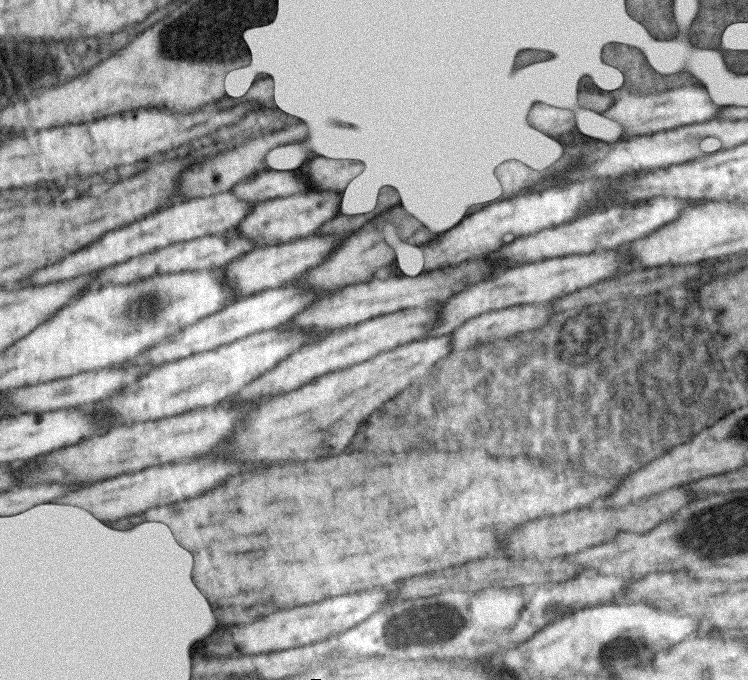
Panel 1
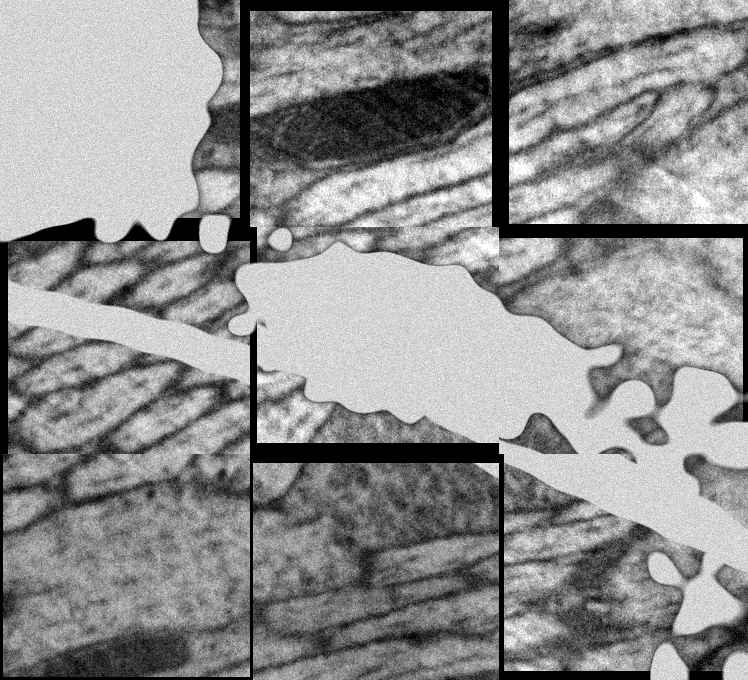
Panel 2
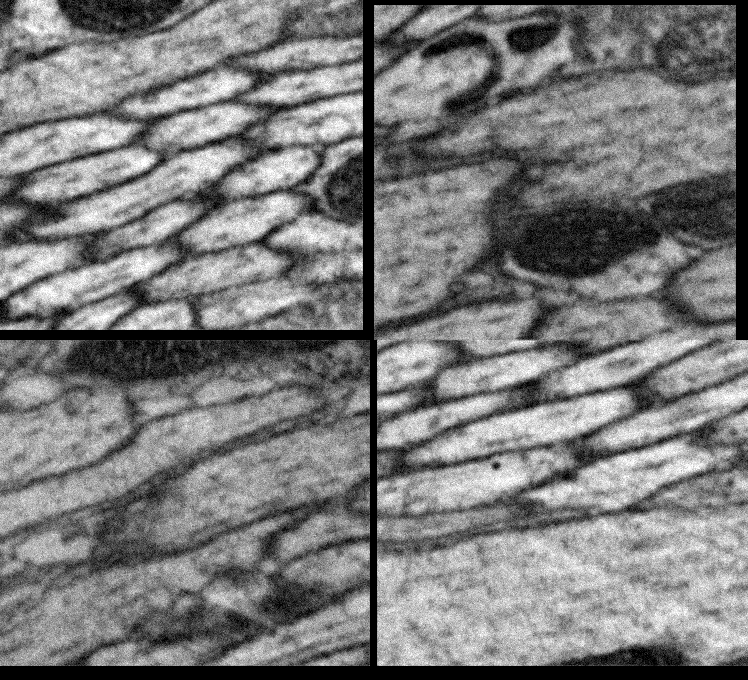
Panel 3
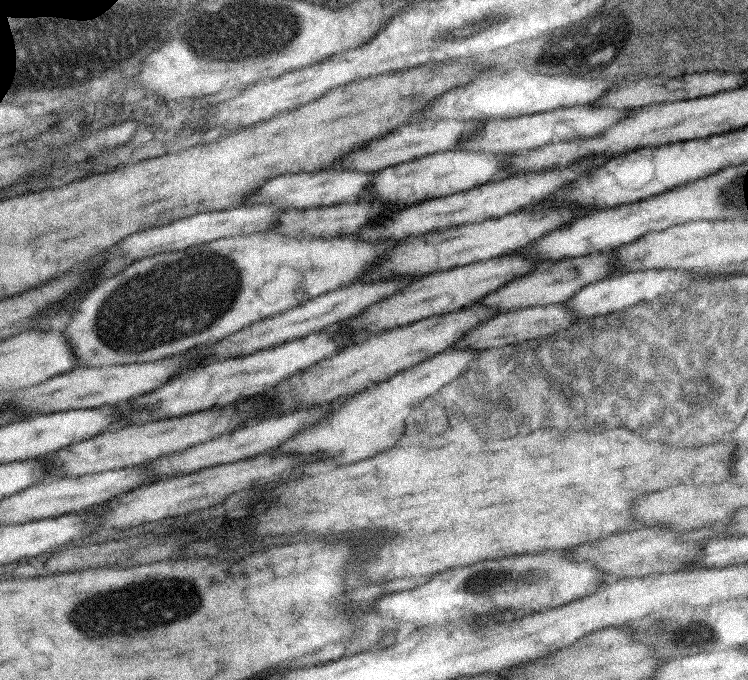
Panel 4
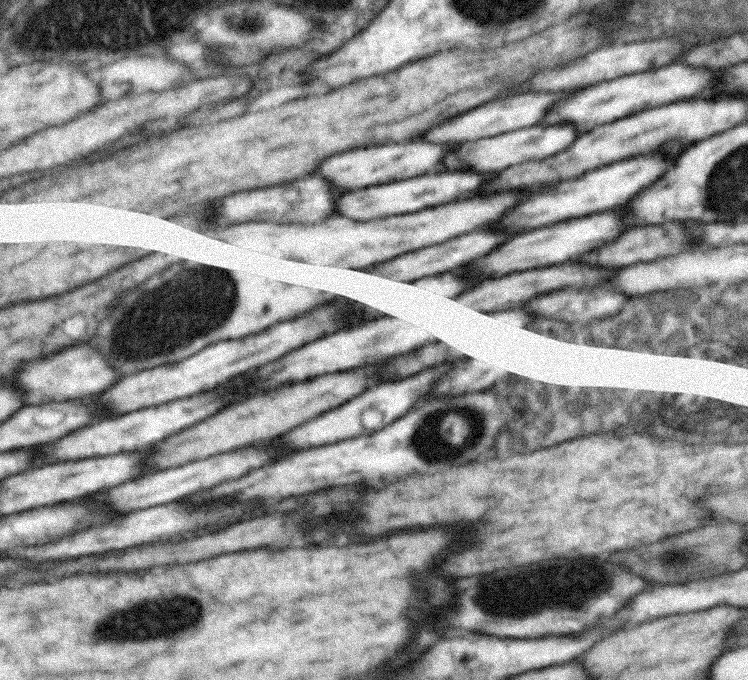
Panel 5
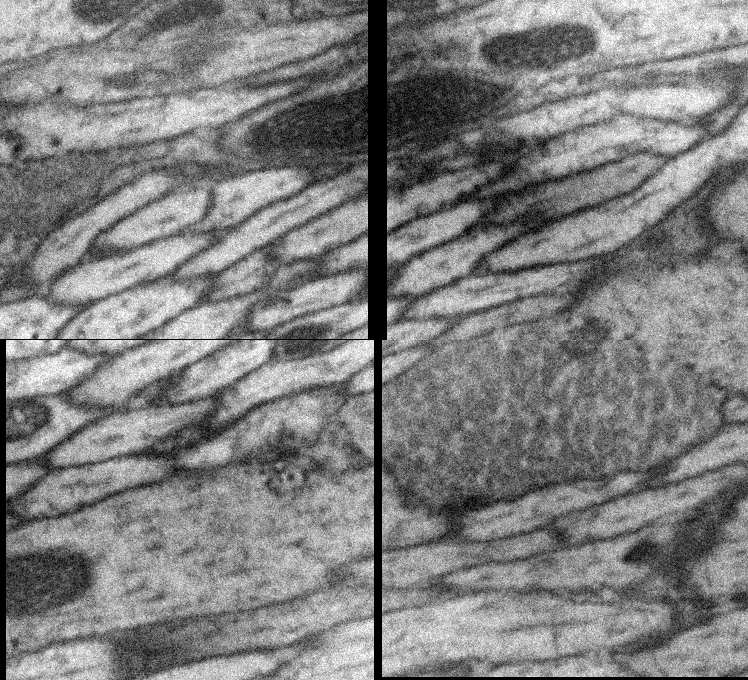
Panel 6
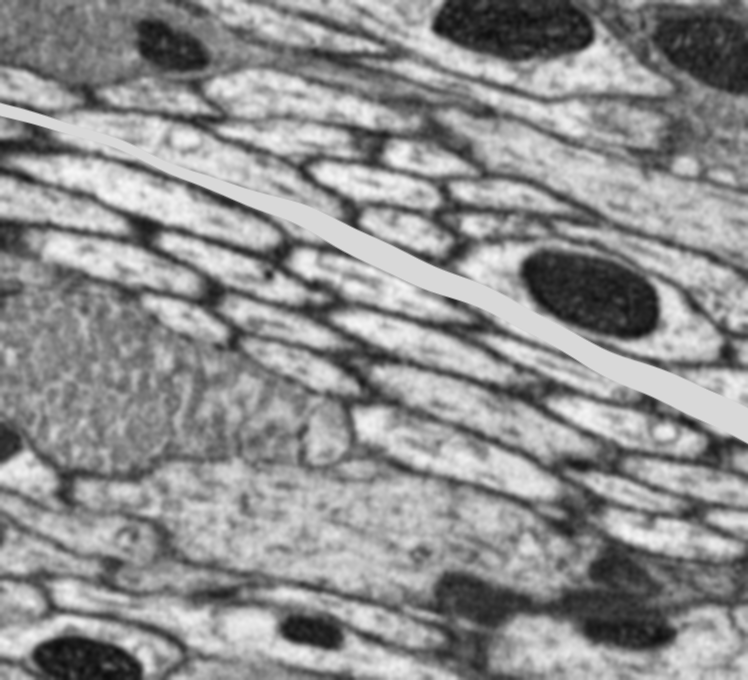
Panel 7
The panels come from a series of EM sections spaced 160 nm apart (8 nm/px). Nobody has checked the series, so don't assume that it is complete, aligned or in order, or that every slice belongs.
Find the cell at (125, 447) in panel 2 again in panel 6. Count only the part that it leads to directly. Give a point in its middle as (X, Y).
(199, 382)

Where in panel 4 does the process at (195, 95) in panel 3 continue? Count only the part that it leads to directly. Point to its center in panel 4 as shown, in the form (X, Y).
(418, 139)

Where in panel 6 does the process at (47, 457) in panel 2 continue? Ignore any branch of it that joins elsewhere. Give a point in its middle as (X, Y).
(132, 431)

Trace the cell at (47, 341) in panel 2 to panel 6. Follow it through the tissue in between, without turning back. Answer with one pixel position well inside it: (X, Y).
(98, 279)

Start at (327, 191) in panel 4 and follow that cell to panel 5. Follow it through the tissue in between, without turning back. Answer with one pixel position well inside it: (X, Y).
(380, 166)

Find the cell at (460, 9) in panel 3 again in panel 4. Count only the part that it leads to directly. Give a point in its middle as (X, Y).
(259, 438)

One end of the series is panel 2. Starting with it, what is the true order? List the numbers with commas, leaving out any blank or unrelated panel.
2, 6, 1, 7, 4, 5, 3

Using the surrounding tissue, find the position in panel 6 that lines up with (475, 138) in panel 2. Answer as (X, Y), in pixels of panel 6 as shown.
(492, 135)

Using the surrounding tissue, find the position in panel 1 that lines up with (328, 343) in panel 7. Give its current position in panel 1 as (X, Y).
(413, 329)

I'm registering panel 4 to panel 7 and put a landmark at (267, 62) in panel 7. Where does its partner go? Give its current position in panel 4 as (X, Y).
(481, 66)

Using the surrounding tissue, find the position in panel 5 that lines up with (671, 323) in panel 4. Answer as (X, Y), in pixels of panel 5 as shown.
(674, 311)

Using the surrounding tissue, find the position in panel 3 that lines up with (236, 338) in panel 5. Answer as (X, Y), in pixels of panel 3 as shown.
(233, 653)

